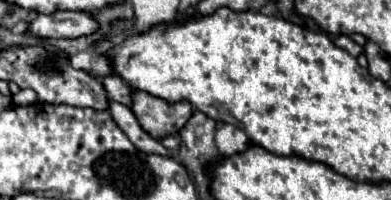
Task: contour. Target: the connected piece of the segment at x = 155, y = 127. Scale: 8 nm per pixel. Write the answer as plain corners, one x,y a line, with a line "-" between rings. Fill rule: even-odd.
133,92
133,114
147,134
161,140
163,136
173,136
183,130
187,120
193,116
193,106
189,102
167,104
147,92

